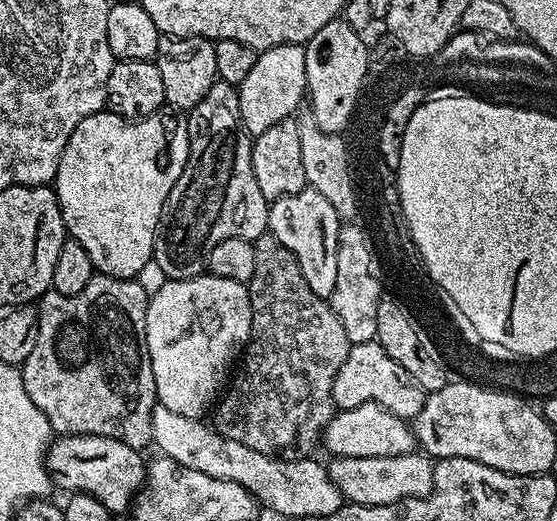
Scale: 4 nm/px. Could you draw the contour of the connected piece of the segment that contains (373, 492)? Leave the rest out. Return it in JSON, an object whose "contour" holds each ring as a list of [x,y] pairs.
{"contour":[[[417,450],[400,457],[334,457],[328,470],[343,500],[356,505],[392,505],[405,499],[425,499],[434,488],[435,460]]]}

